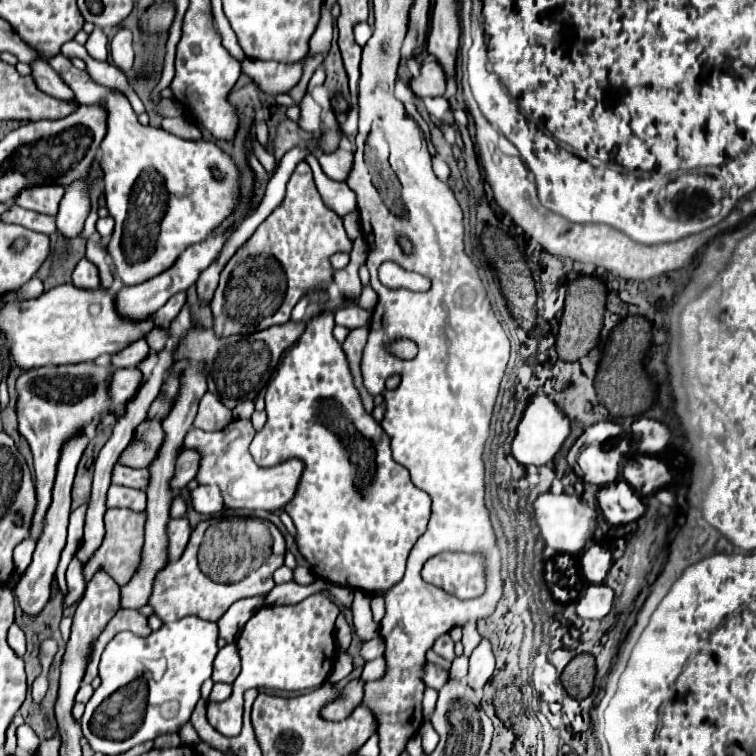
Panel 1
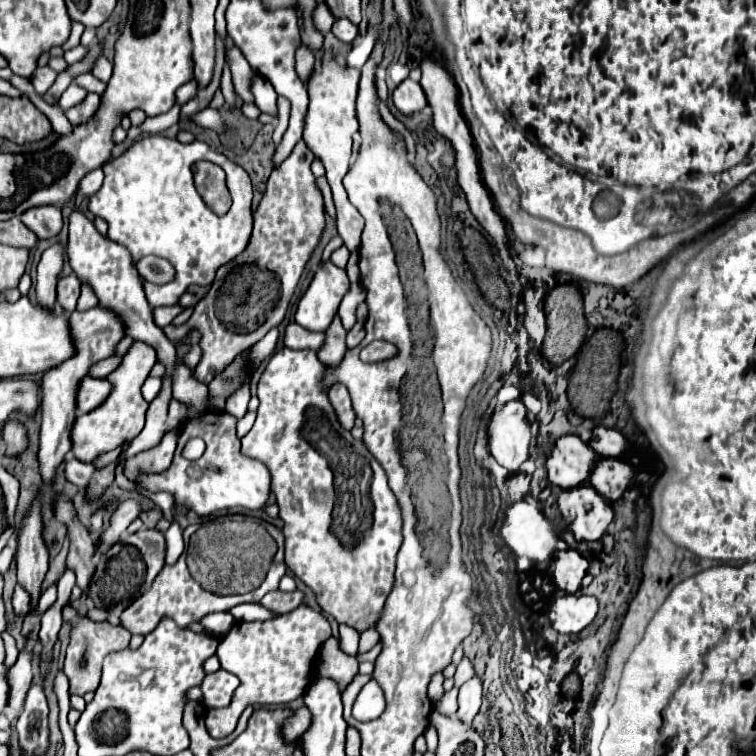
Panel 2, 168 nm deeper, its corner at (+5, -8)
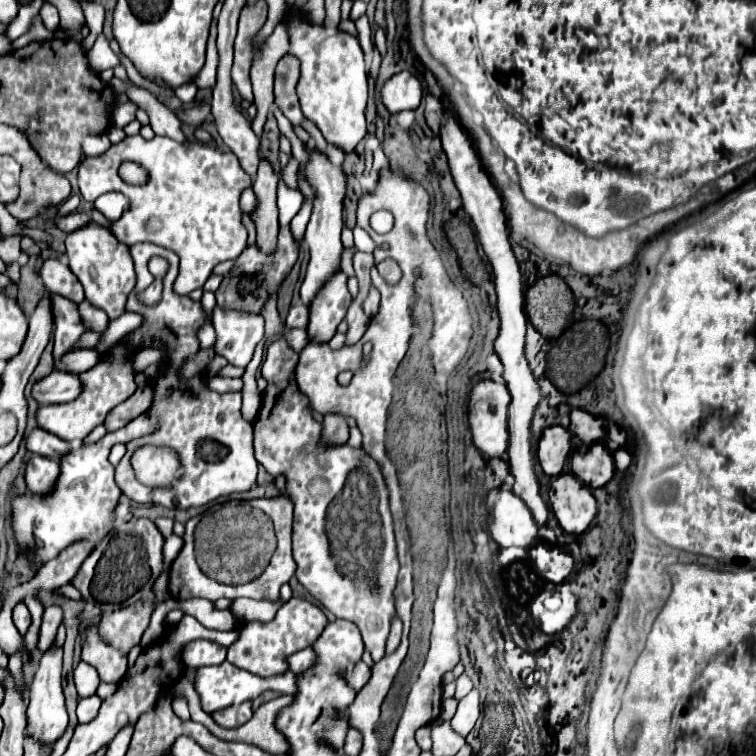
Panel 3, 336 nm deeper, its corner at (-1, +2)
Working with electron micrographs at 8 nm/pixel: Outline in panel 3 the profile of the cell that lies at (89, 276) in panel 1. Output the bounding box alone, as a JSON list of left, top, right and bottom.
[40,259,84,305]

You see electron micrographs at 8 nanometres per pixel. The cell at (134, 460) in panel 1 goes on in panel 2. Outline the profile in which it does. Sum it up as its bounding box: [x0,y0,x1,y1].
[72,341,156,463]

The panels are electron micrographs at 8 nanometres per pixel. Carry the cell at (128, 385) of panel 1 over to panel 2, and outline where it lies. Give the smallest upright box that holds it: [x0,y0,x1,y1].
[78,377,110,413]

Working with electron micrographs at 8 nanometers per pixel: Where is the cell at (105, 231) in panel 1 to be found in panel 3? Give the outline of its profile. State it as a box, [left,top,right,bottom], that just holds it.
[94,193,128,221]

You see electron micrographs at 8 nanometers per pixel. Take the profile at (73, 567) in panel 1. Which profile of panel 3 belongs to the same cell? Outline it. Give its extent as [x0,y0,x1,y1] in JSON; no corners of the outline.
[26,647,68,745]

